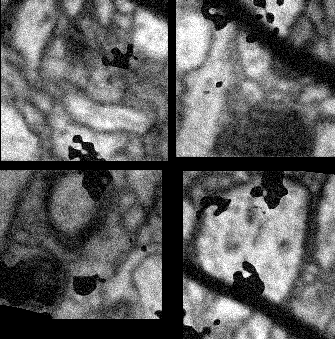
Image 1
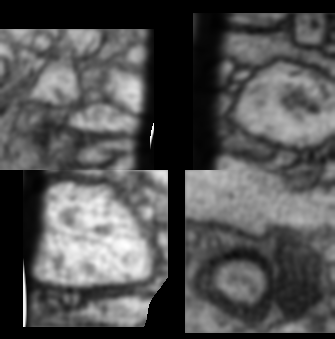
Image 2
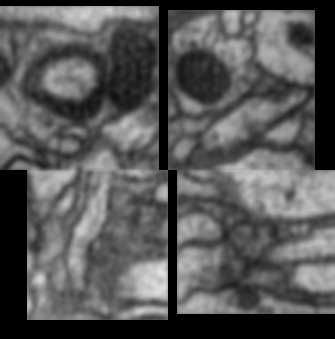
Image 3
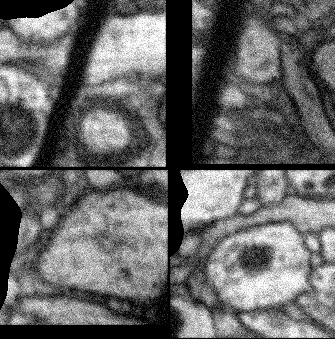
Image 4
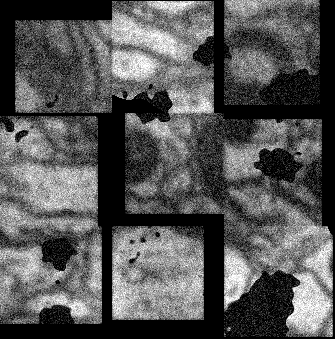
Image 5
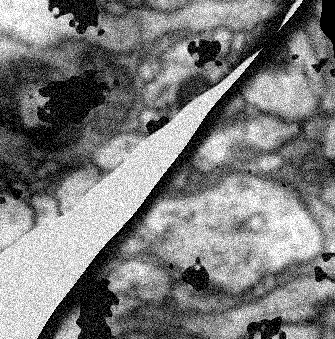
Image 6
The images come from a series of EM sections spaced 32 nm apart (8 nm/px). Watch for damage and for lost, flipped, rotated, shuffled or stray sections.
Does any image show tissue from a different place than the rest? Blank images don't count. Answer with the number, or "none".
none

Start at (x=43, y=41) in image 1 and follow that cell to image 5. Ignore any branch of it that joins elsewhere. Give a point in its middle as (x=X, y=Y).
(x=229, y=270)

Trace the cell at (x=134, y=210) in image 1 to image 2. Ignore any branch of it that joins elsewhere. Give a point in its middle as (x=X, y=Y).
(x=41, y=43)

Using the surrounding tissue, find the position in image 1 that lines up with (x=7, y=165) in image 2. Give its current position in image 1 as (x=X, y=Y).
(x=98, y=90)

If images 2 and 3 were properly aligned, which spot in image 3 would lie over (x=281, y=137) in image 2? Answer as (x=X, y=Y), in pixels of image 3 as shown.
(x=297, y=75)

